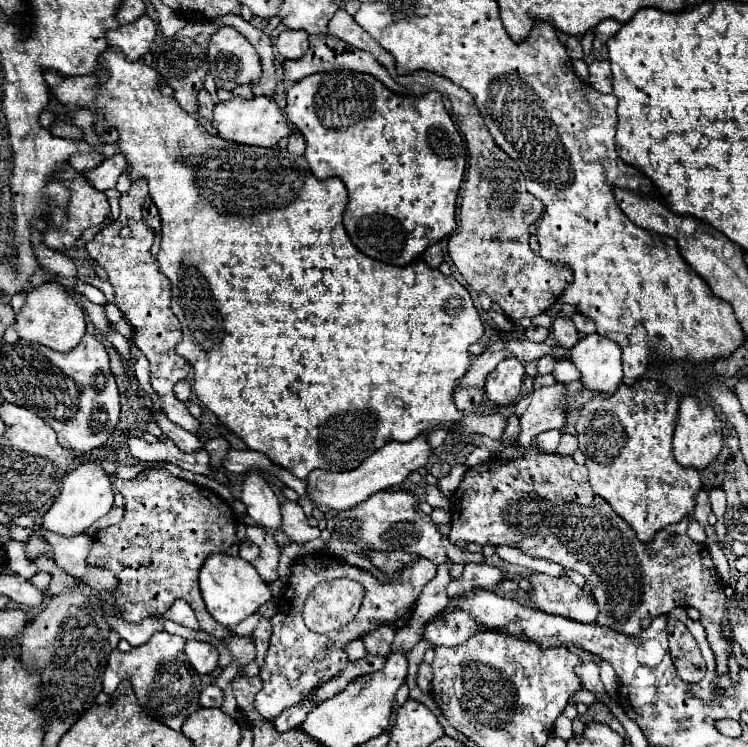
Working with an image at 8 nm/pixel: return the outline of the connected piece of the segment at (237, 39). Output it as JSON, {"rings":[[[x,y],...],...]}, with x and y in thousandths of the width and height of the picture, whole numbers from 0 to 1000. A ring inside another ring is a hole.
{"rings":[[[297,35],[281,54],[281,99],[286,102],[289,118],[297,120],[313,120],[321,112],[340,115],[348,110],[350,96],[348,96],[348,78],[337,59],[310,35]]]}

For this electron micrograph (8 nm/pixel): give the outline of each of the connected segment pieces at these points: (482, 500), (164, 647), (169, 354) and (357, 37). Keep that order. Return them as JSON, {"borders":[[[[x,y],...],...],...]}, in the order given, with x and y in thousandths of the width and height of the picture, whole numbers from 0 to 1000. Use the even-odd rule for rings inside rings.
{"borders":[[[[749,511],[711,522],[711,538],[695,557],[698,578],[693,594],[703,602],[701,613],[676,621],[652,616],[623,629],[602,667],[604,726],[634,726],[642,731],[676,728],[701,742],[773,763],[789,782],[802,814],[799,833],[840,851],[853,851],[877,825],[888,825],[898,814],[930,814],[936,817],[936,835],[957,881],[957,900],[971,905],[979,859],[963,846],[971,806],[968,784],[957,771],[947,734],[920,720],[920,696],[882,710],[874,726],[856,728],[845,707],[818,685],[818,677],[791,659],[783,624],[770,621],[765,610],[714,602],[711,589],[722,578],[754,570],[754,530],[757,517]]],[[[209,846],[201,854],[201,859],[182,865],[174,873],[150,870],[136,913],[139,926],[150,932],[163,910],[174,910],[187,948],[201,961],[227,972],[230,977],[241,977],[246,964],[267,948],[267,926],[270,926],[267,905],[257,900],[257,892],[246,878],[246,862],[249,857],[241,851],[230,851],[225,846]]],[[[187,241],[187,246],[176,246],[176,254],[160,265],[160,281],[163,281],[160,292],[147,297],[142,305],[136,305],[128,313],[128,319],[115,327],[115,337],[120,340],[123,348],[134,351],[134,356],[142,361],[144,375],[152,386],[152,404],[166,418],[171,431],[179,436],[176,458],[201,485],[201,514],[206,525],[214,530],[219,554],[246,576],[262,578],[267,573],[267,565],[254,557],[249,544],[241,541],[230,525],[238,509],[254,503],[257,487],[249,479],[238,477],[235,471],[235,461],[243,455],[243,442],[238,426],[230,420],[227,412],[227,375],[211,361],[209,345],[201,340],[206,324],[206,308],[190,292],[195,262],[198,262],[198,249],[193,246],[193,241]],[[166,303],[174,305],[171,319],[160,316],[160,308]]],[[[452,13],[444,27],[439,29],[439,46],[441,48],[449,48],[465,59],[471,59],[473,64],[481,64],[481,67],[489,67],[495,72],[500,72],[503,78],[511,75],[511,64],[503,54],[497,54],[497,48],[492,48],[476,29],[473,24],[463,16],[463,13]]]]}

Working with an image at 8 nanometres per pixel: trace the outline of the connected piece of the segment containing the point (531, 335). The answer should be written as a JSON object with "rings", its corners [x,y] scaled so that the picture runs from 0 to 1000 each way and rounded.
{"rings":[[[709,436],[709,439],[701,442],[701,452],[711,455],[711,458],[730,458],[730,452],[733,452],[733,439]]]}

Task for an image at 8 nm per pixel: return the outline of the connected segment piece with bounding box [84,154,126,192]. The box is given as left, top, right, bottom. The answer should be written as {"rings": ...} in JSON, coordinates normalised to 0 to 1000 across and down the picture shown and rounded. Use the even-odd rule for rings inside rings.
{"rings":[[[152,206],[150,212],[142,212],[134,222],[128,222],[126,228],[118,228],[112,230],[115,241],[120,244],[123,252],[139,257],[139,254],[147,254],[155,249],[160,233],[166,230],[168,225],[168,214],[163,206]]]}

